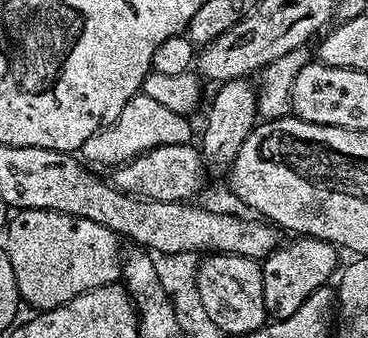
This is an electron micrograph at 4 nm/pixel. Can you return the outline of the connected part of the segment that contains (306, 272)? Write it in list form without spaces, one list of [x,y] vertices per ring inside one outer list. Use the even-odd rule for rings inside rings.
[[[298,236],[290,238],[290,241],[285,244],[286,241],[261,261],[264,278],[264,306],[267,317],[274,320],[283,320],[296,314],[296,310],[304,306],[304,302],[315,290],[327,287],[331,283],[332,277],[340,268],[339,249],[327,240]],[[330,275],[332,275],[331,280]]]

